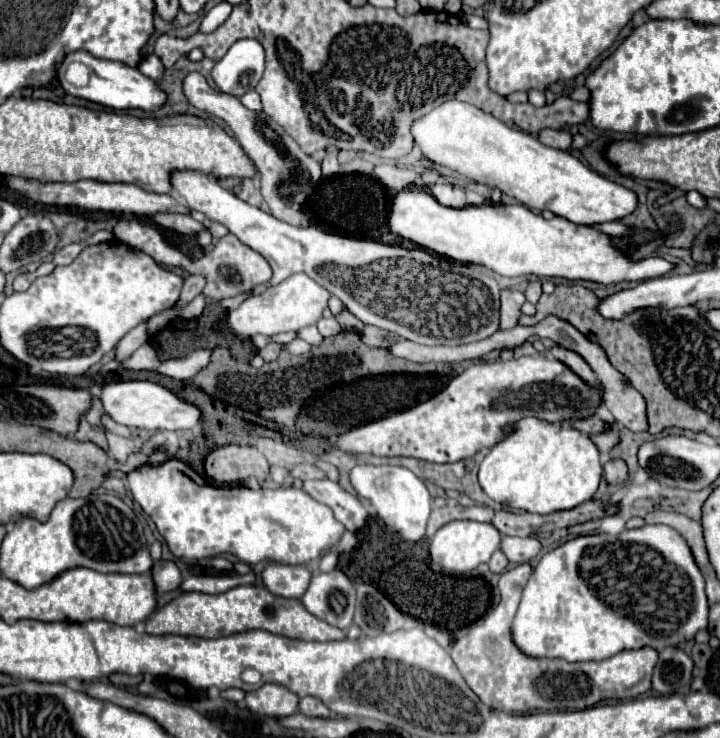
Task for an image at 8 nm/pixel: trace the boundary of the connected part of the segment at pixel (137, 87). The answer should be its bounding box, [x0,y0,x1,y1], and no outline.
[58,51,166,111]

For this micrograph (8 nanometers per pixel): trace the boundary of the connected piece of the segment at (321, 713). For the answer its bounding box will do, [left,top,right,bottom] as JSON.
[298,697,332,719]

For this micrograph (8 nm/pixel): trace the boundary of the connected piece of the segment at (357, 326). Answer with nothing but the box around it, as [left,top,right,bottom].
[334,309,366,333]

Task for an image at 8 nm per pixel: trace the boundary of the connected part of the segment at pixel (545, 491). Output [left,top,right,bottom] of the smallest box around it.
[478,417,602,515]

